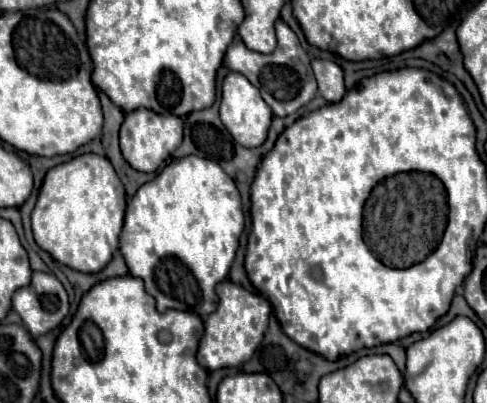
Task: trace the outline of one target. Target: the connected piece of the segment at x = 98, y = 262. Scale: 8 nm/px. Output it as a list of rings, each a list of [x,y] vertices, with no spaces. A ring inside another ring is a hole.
[[[83,154],[45,174],[31,214],[33,236],[41,250],[77,272],[95,274],[107,266],[119,246],[125,216],[125,188],[111,162],[97,154]]]

